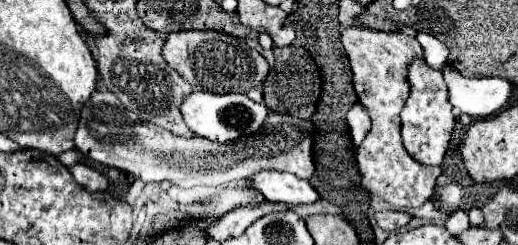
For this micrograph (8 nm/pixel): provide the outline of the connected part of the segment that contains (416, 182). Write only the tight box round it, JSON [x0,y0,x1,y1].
[341,28,441,210]

